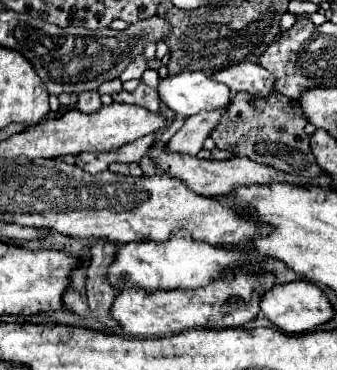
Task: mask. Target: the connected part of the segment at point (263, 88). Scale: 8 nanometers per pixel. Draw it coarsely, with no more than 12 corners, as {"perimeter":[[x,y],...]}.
{"perimeter":[[243,60],[211,78],[231,94],[271,94],[273,82],[257,62]]}

